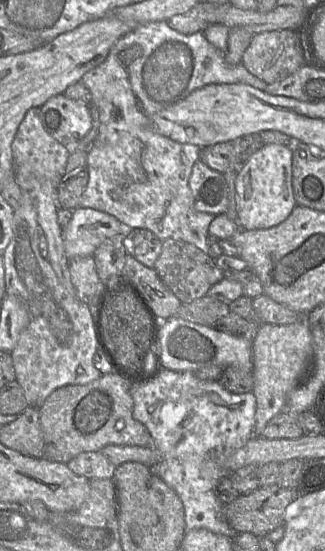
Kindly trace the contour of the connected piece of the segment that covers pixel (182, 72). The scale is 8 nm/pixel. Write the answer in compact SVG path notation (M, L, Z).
M167 21L139 26L121 37L111 48L107 58L85 73L80 82L91 92L89 105L98 109L101 125L96 143L88 154L89 180L79 207L104 211L130 228L150 230L162 241L182 240L208 254L209 225L216 215L199 212L194 208L194 198L189 186L193 166L200 159L202 149L194 144L176 142L158 133L154 127L155 115L208 84L245 83L263 91L268 84L251 74L241 63L227 63L225 52L213 46L203 32L185 35L172 29Z

